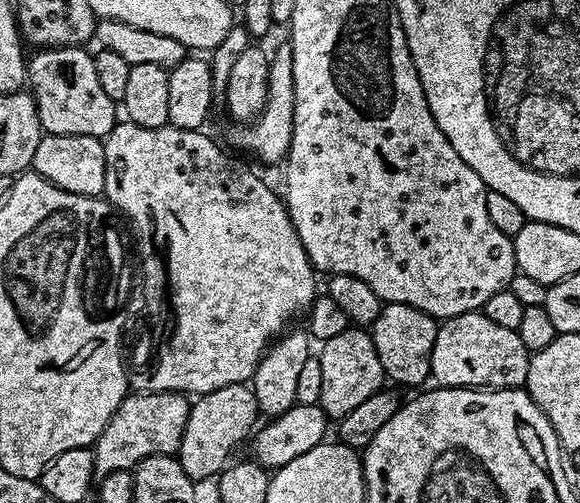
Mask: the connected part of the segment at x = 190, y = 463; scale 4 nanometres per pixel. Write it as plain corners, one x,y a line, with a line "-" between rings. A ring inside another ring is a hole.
230,384
217,391
200,394
191,404
179,444
177,460
182,469
197,483
202,482
201,479
218,476
228,462
229,451
250,436
259,416
256,395
248,384

